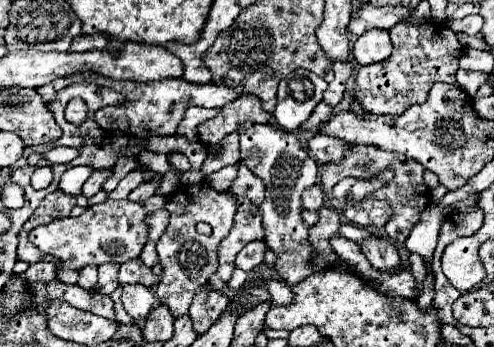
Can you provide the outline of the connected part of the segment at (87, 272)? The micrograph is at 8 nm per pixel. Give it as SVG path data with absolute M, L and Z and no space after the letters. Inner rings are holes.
M86 266L80 270L77 284L85 290L94 290L98 282L98 267Z

